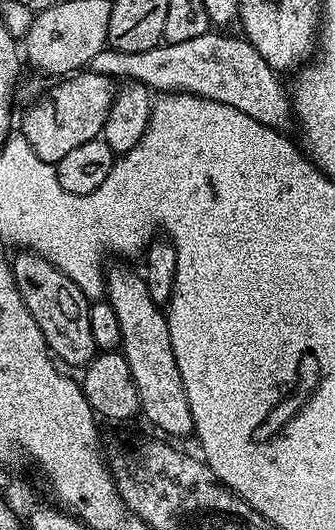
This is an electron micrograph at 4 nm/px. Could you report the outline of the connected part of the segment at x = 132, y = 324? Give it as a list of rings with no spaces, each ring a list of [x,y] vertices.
[[[116,270],[112,275],[107,275],[106,301],[114,308],[114,316],[118,316],[120,346],[138,388],[140,414],[148,417],[158,429],[173,434],[168,435],[173,439],[183,434],[191,435],[190,400],[186,400],[186,388],[182,388],[182,376],[178,376],[168,320],[161,303],[153,300],[143,277],[132,270]]]

